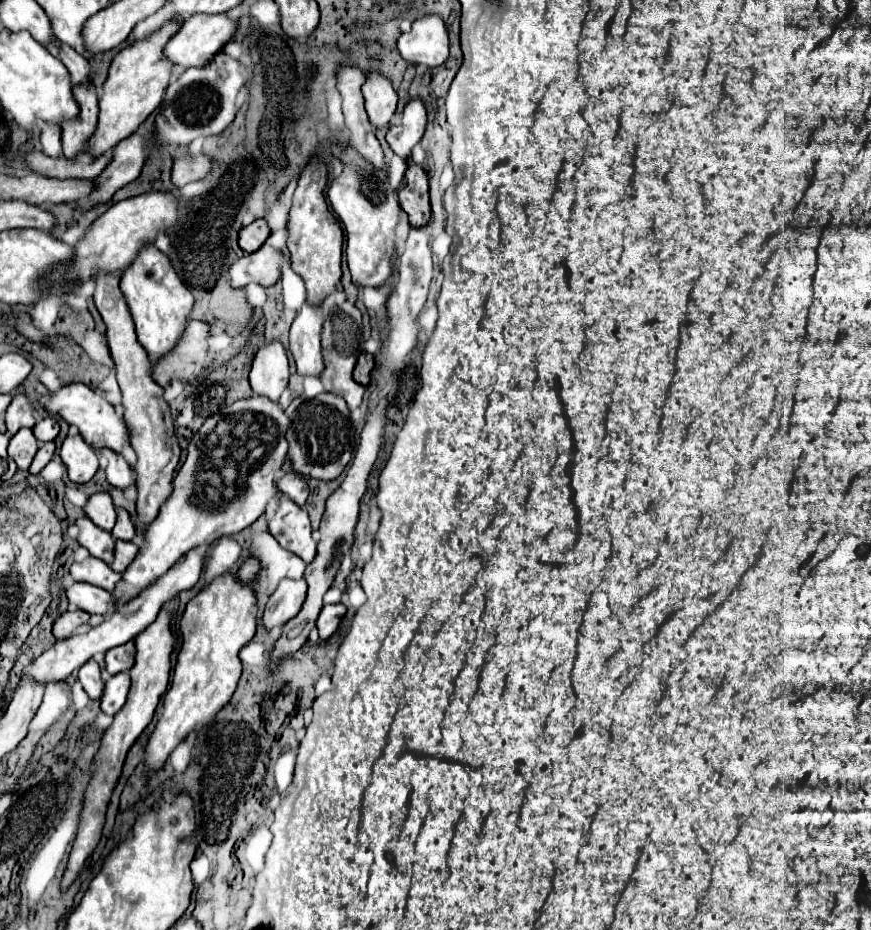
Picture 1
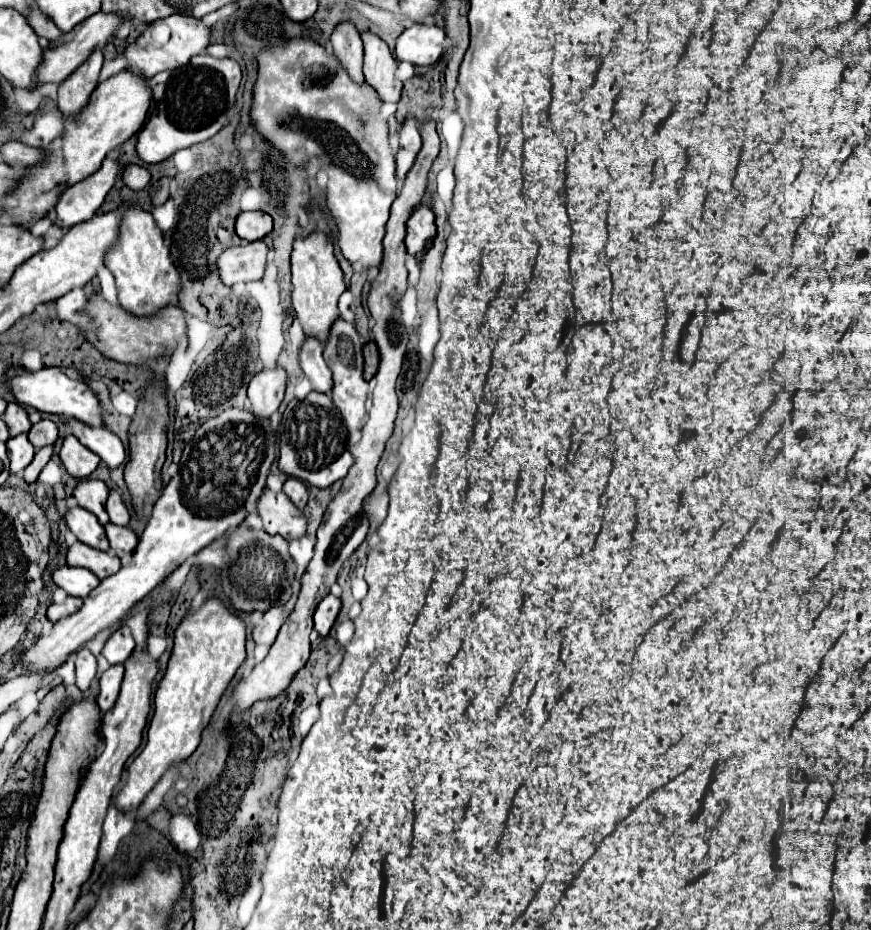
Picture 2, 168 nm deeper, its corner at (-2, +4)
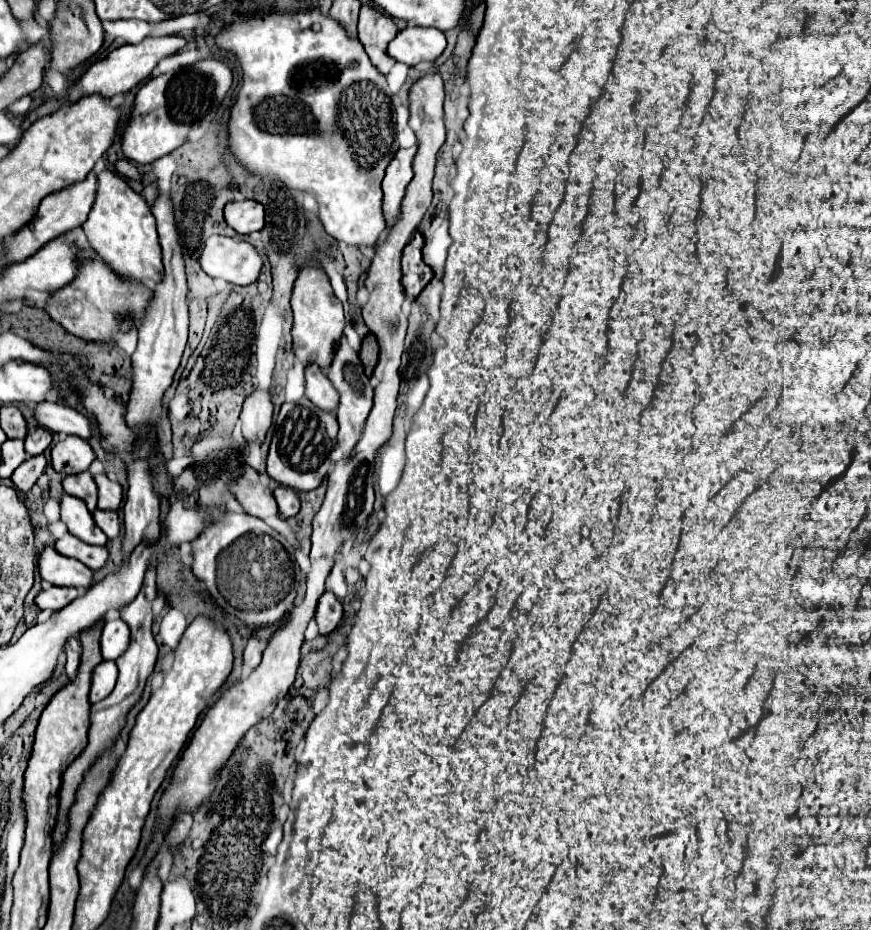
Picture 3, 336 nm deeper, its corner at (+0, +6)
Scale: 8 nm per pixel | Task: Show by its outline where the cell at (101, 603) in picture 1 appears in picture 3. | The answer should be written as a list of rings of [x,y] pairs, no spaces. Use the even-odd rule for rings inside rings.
[[[45,547],[39,555],[39,573],[43,581],[49,581],[57,587],[75,587],[85,591],[93,585],[91,569],[87,569],[81,561],[63,557],[53,547]]]

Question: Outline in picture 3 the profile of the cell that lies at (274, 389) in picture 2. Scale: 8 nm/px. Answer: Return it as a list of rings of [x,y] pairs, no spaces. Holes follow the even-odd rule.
[[[255,389],[251,395],[247,395],[247,401],[243,403],[241,411],[243,437],[249,443],[261,443],[267,429],[271,427],[271,417],[273,417],[273,403],[269,389]]]

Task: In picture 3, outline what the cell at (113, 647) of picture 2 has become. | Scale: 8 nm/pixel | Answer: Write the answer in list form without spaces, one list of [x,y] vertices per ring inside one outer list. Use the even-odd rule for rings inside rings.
[[[123,619],[105,621],[103,635],[101,635],[101,655],[103,659],[119,659],[129,645],[129,627]]]

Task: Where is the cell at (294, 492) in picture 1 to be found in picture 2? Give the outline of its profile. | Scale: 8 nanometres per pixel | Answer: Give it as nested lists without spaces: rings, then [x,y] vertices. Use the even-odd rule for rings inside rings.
[[[289,477],[289,479],[285,481],[285,485],[283,485],[283,493],[295,503],[297,509],[303,509],[303,507],[307,505],[307,497],[309,497],[309,495],[307,495],[307,485],[305,485],[303,481]]]

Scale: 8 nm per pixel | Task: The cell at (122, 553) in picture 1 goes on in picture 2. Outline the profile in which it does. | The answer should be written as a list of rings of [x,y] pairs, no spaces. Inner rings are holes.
[[[107,523],[105,525],[105,533],[107,533],[107,539],[109,539],[111,551],[117,557],[123,557],[123,555],[131,553],[137,547],[139,539],[137,539],[137,535],[129,527],[119,527],[115,523]]]

